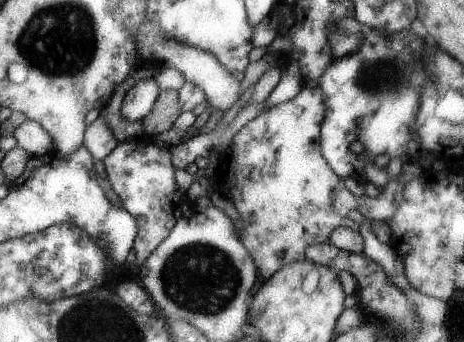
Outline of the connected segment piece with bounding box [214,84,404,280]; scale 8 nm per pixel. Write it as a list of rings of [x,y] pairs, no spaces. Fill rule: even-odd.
[[[316,84],[307,85],[290,100],[264,110],[247,125],[244,125],[232,139],[230,146],[220,155],[220,162],[214,174],[214,186],[226,199],[232,200],[241,216],[241,224],[236,227],[239,239],[249,249],[258,263],[262,278],[280,271],[287,264],[308,260],[306,250],[311,245],[329,242],[336,226],[350,210],[358,210],[369,221],[387,221],[397,211],[397,200],[403,197],[403,182],[392,178],[376,198],[362,195],[357,197],[344,184],[344,179],[334,172],[321,151],[321,127],[327,106],[323,102],[323,90]]]

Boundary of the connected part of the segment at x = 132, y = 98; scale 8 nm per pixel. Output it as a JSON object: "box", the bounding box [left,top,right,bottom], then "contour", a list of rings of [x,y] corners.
{"box":[123,79,161,121],"contour":[[[142,79],[130,87],[123,113],[131,121],[143,120],[152,110],[161,94],[161,88],[154,79]]]}

